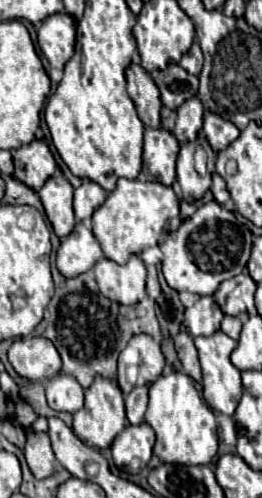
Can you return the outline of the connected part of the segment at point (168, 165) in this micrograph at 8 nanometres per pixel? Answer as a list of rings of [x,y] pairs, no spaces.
[[[146,129],[144,131],[144,163],[148,173],[162,185],[176,181],[176,157],[180,143],[170,131]]]

